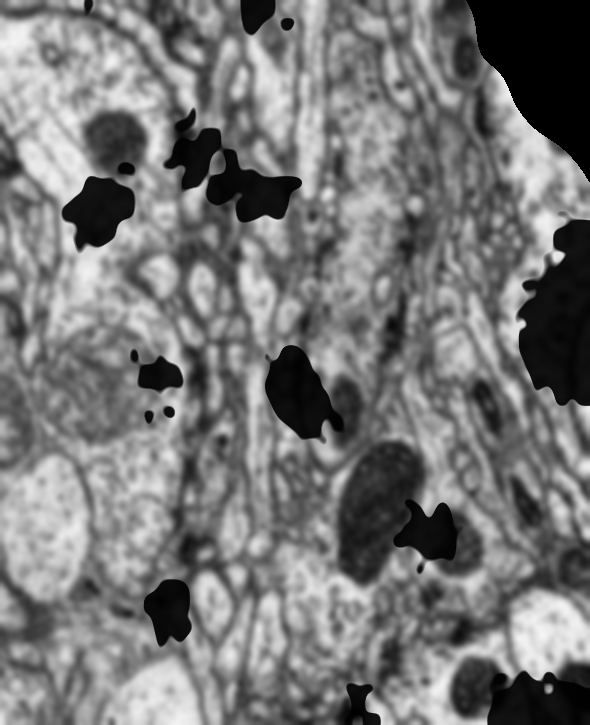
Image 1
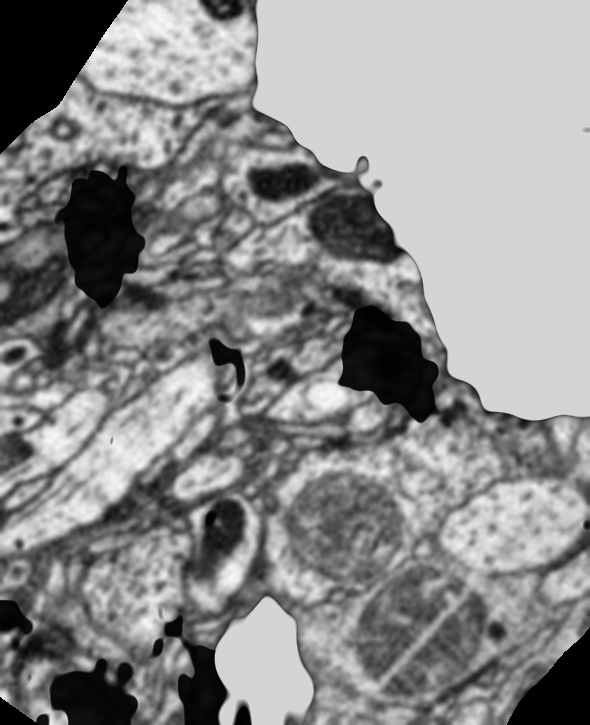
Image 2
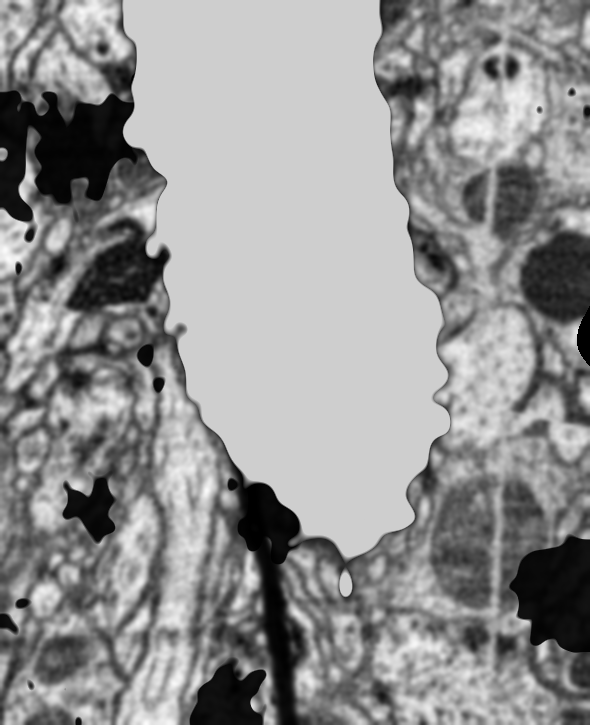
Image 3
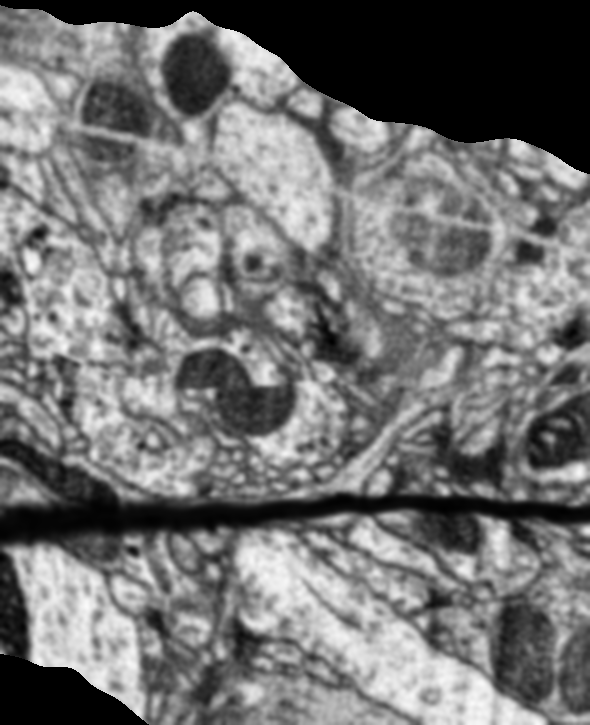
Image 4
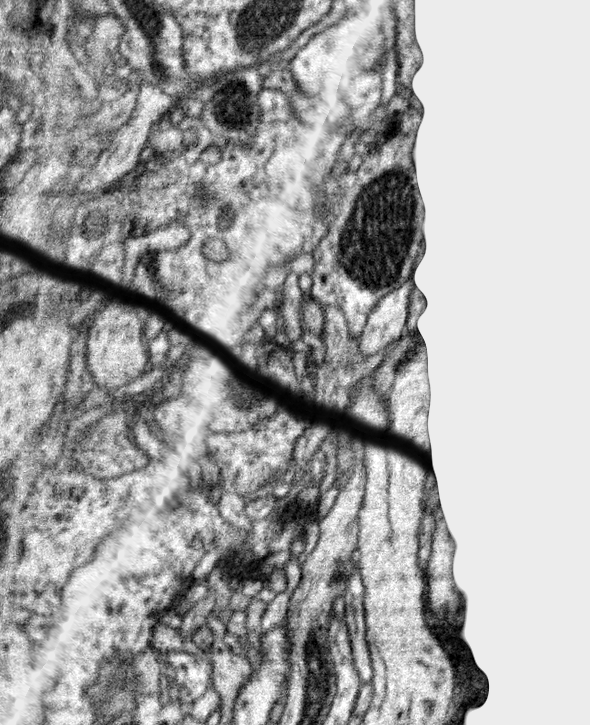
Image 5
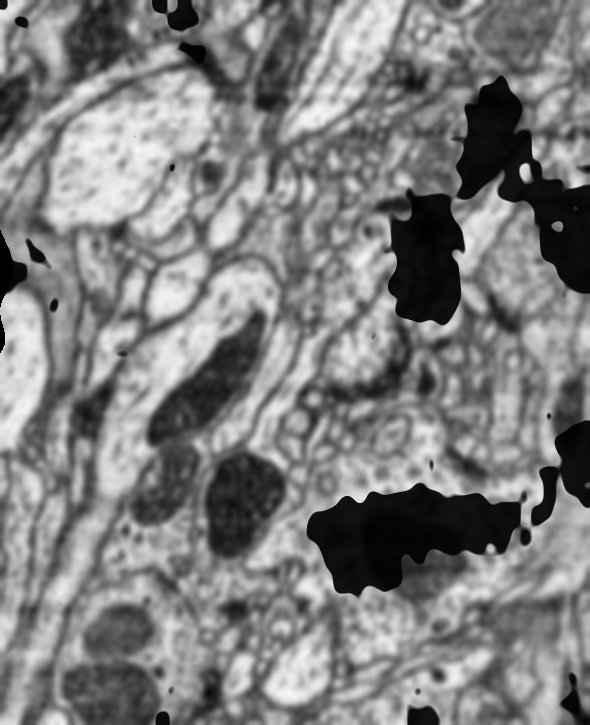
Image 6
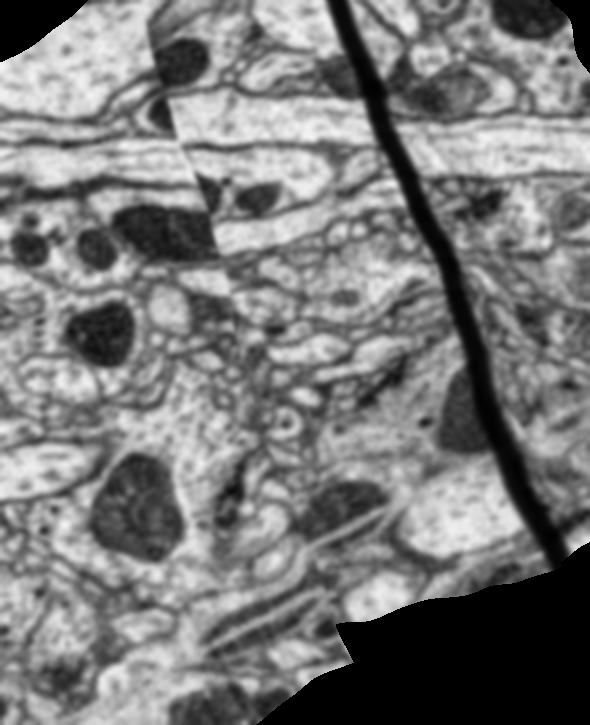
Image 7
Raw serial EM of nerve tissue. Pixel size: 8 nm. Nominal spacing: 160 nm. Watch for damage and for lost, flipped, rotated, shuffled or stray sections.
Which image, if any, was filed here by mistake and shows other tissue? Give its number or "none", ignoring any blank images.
none

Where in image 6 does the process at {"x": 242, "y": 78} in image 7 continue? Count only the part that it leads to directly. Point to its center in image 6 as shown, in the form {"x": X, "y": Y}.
{"x": 174, "y": 202}

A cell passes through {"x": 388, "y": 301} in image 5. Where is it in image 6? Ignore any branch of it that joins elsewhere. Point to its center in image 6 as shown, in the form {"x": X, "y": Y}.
{"x": 279, "y": 355}

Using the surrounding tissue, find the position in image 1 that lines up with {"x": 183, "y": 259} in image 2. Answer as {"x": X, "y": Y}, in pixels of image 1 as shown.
{"x": 409, "y": 321}

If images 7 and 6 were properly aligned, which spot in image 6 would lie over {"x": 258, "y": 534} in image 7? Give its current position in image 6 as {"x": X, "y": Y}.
{"x": 503, "y": 469}

